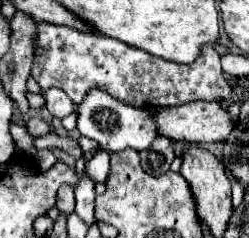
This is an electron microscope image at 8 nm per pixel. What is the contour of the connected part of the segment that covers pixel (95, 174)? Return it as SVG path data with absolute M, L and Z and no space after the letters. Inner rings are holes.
M107 151L95 153L95 157L87 163L85 171L95 183L105 183L109 175L109 153Z

